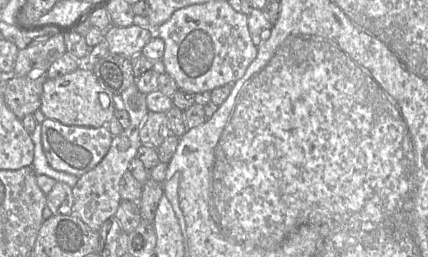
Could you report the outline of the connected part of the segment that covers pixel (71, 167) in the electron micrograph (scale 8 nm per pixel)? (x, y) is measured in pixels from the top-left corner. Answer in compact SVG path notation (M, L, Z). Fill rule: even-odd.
M46 118L41 124L41 139L49 165L57 171L66 172L79 178L100 163L110 149L113 136L107 126L99 128L68 126Z

